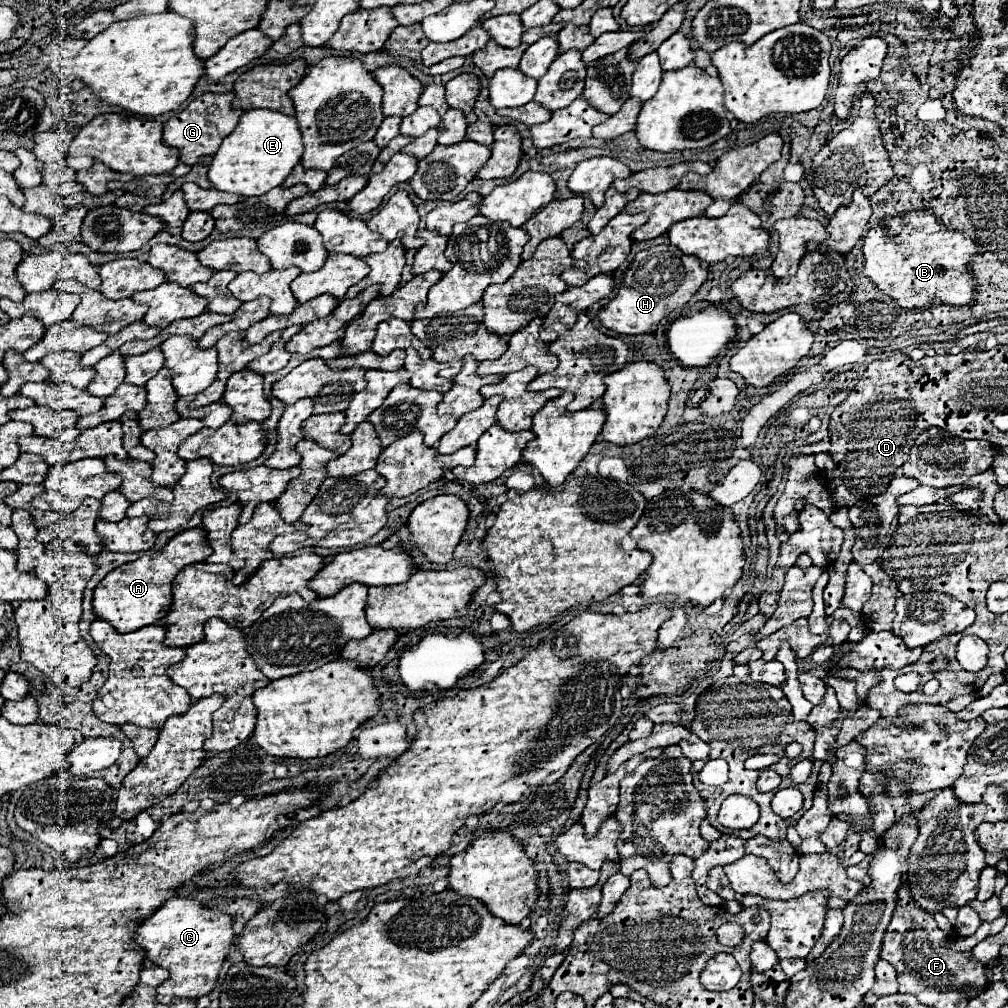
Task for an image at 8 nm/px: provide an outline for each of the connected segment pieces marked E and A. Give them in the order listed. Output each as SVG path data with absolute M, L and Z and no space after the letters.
M251 109L239 119L239 125L221 143L209 167L209 181L217 191L237 193L245 197L265 195L269 189L281 185L303 155L303 141L297 121L277 111Z
M187 529L169 539L169 543L157 549L153 555L145 555L141 559L115 567L99 581L93 591L95 617L111 623L119 633L129 633L147 625L155 625L171 607L171 583L175 575L191 563L205 561L209 553L211 549L205 543L205 531Z

